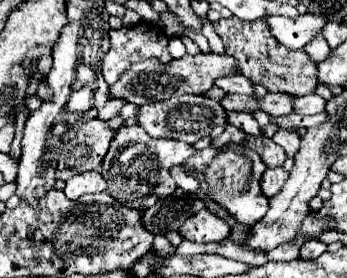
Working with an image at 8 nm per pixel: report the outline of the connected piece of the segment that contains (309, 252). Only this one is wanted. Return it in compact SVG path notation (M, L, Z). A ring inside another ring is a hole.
M310 240L308 244L302 244L300 248L300 258L318 258L322 252L326 252L326 244L320 242L320 240Z

